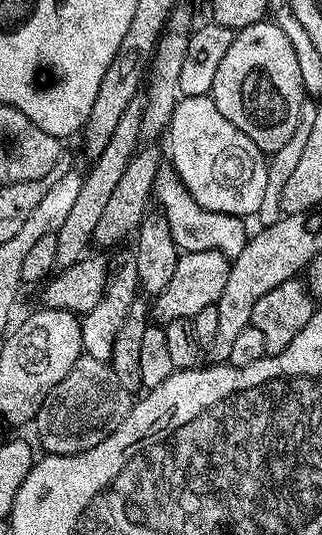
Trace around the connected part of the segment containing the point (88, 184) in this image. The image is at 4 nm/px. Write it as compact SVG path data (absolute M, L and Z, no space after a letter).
M138 95L133 98L133 102L127 104L125 114L121 114L121 119L109 138L109 146L105 146L105 150L99 156L94 157L92 164L95 165L89 170L86 169L81 182L81 191L77 193L77 203L71 207L61 230L55 232L57 238L56 269L62 270L73 266L78 260L88 255L90 248L87 247L92 247L97 221L101 219L101 214L105 210L105 205L109 203L109 197L117 187L121 174L125 174L125 166L129 166L132 154L140 145L143 136L143 101L144 97Z

